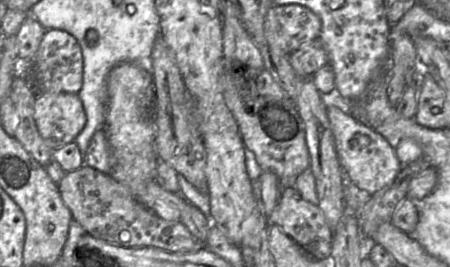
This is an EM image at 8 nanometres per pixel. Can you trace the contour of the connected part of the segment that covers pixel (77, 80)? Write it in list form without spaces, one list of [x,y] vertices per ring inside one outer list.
[[[46,29],[40,46],[28,61],[22,61],[24,79],[36,96],[45,93],[78,94],[83,84],[83,54],[77,39],[67,31]]]

